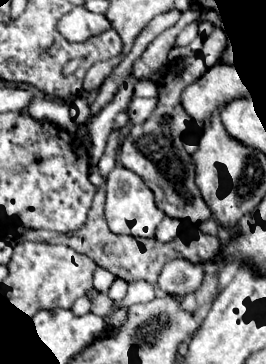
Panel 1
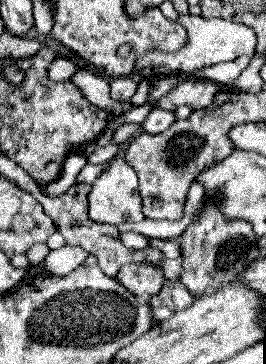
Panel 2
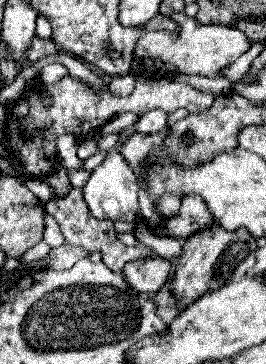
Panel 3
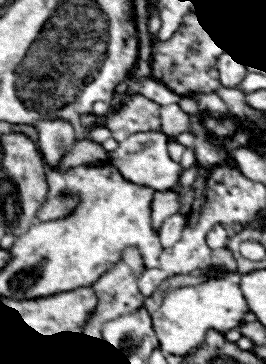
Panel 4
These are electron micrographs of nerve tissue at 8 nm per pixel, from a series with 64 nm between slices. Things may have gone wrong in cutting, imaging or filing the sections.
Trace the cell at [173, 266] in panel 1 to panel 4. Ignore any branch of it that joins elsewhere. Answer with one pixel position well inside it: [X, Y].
[54, 138]

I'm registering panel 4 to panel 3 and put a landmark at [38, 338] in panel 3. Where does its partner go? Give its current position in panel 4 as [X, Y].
[74, 9]

